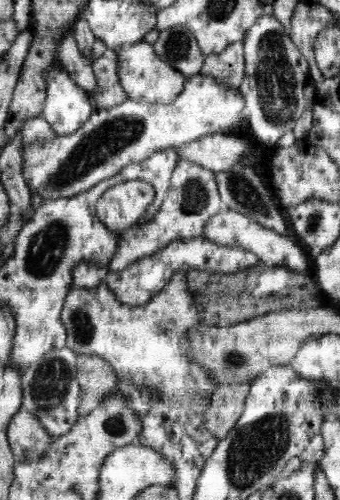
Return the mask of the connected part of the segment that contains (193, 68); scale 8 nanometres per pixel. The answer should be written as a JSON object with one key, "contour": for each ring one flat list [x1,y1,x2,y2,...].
{"contour":[[182,26,164,29,153,43,158,56,185,77,200,74,204,54,194,35]]}

